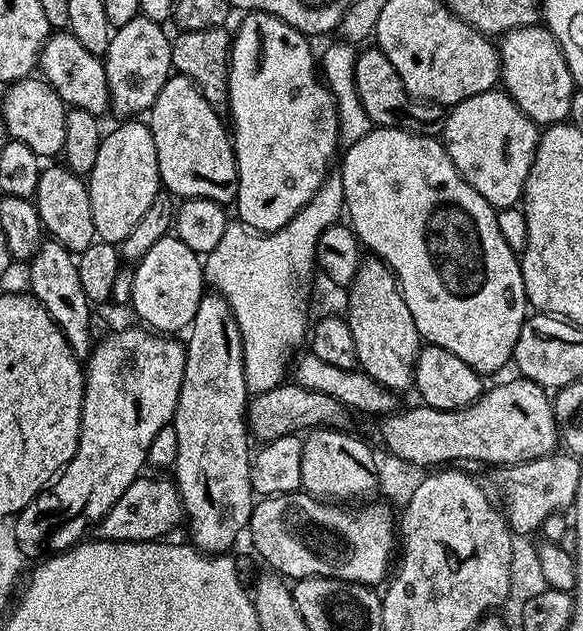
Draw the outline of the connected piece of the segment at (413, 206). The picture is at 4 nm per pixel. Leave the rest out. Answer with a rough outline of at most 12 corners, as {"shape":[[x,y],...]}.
{"shape":[[370,128],[339,177],[415,328],[477,374],[527,317],[444,141]]}

